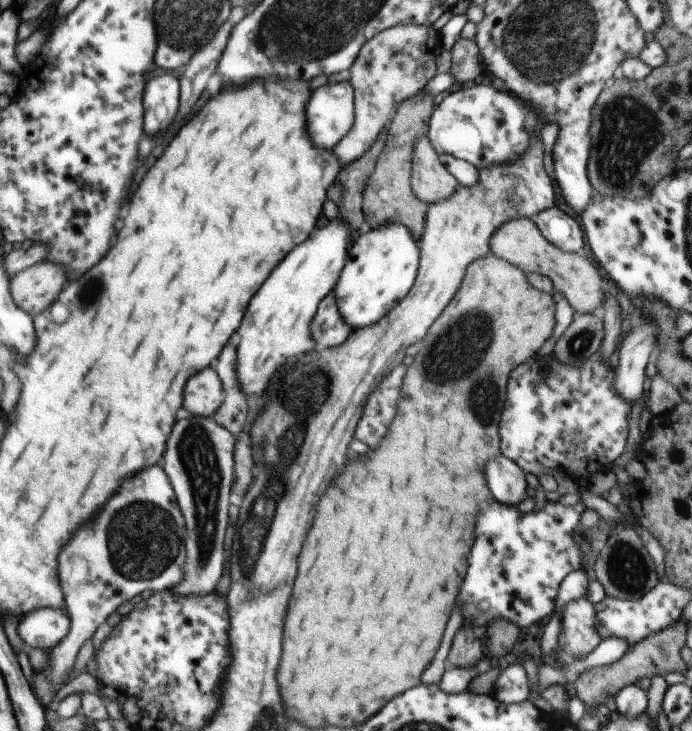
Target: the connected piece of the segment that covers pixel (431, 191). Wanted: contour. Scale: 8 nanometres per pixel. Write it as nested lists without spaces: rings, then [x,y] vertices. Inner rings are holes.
[[[420,136],[412,148],[411,186],[418,200],[430,206],[448,200],[457,190],[454,176],[438,160],[427,136]]]

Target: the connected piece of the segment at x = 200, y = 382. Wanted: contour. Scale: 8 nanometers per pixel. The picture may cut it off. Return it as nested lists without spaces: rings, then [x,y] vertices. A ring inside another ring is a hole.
[[[204,368],[186,382],[186,410],[196,416],[212,417],[224,399],[222,382],[212,368]]]

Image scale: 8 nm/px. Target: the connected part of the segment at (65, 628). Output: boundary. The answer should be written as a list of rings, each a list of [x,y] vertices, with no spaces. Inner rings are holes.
[[[40,608],[22,618],[18,634],[26,646],[51,651],[68,636],[70,628],[70,618],[62,610]]]

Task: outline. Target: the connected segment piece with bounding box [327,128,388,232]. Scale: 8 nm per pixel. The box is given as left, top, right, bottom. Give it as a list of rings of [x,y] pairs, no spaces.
[[[384,128],[380,136],[376,138],[376,142],[370,146],[370,150],[362,158],[341,168],[341,172],[338,172],[336,176],[335,184],[328,188],[327,198],[338,206],[339,217],[346,220],[346,224],[350,224],[350,230],[354,232],[365,229],[362,213],[363,192],[386,144],[387,134],[388,128]]]

